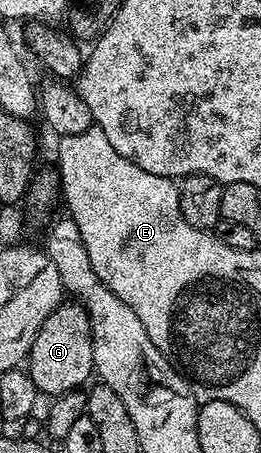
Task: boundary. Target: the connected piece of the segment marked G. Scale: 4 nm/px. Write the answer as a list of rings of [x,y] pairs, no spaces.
[[[63,303],[55,311],[51,311],[51,315],[47,315],[29,352],[27,372],[34,381],[38,394],[49,393],[50,398],[80,390],[81,384],[89,376],[94,376],[91,319],[83,305]]]

